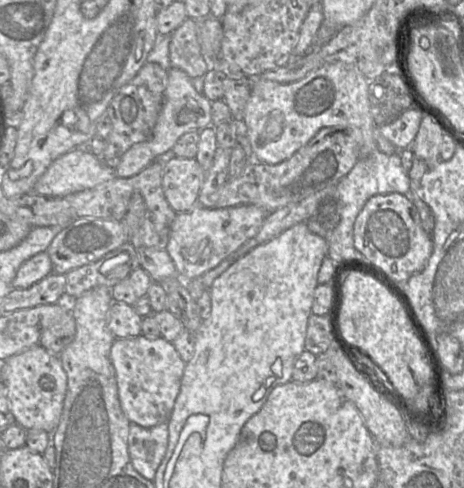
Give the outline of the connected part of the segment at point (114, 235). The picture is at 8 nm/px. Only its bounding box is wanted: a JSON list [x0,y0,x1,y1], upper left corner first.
[46,193,146,274]

